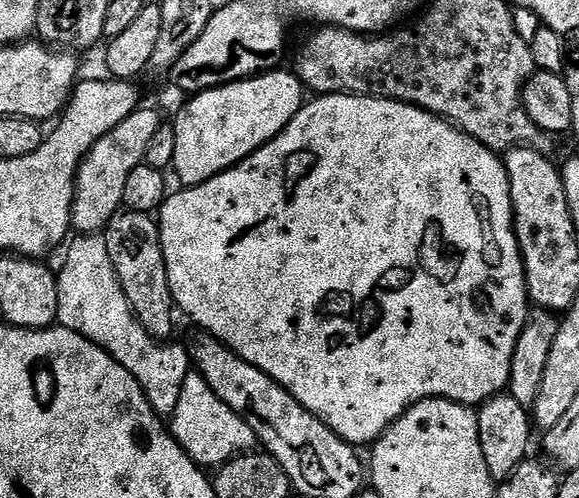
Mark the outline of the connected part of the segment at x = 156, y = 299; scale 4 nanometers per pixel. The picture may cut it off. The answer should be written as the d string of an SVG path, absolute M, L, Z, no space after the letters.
M121 211L113 215L102 236L110 251L110 263L114 263L118 283L122 283L122 291L138 323L157 341L167 342L171 338L168 336L172 333L174 302L157 218L147 213Z

